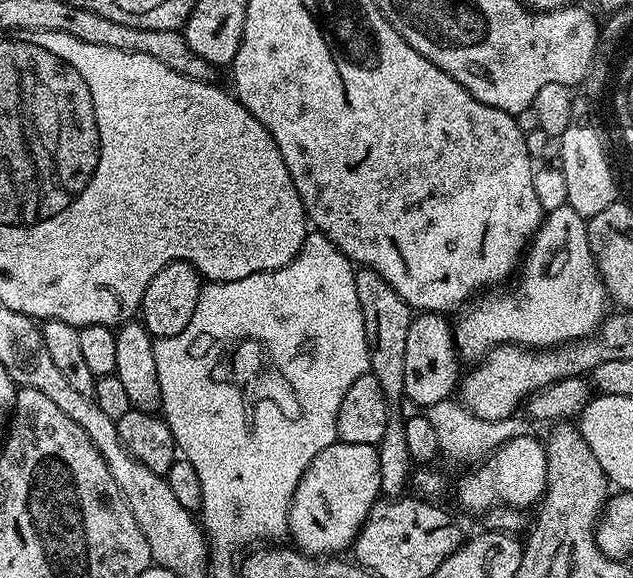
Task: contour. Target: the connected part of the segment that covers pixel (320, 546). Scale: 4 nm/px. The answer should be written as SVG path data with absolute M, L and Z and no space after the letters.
M332 443L322 449L314 461L310 461L306 473L302 473L302 481L298 481L298 489L294 489L288 510L288 535L291 542L305 555L339 556L339 551L347 547L349 550L355 544L356 535L380 494L377 448L357 443Z

